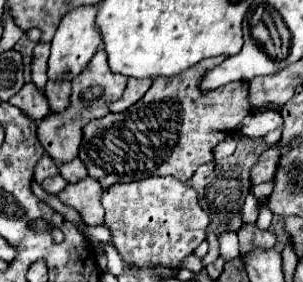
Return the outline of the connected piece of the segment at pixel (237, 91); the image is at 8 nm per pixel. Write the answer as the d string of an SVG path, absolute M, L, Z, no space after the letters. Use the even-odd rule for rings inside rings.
M225 56L204 59L173 77L155 78L147 94L121 114L107 114L83 126L79 158L91 178L103 188L123 182L135 182L149 176L175 176L187 182L197 166L213 160L213 148L249 116L247 84L231 82L202 95L198 82L209 70L221 64ZM183 90L179 96L177 92ZM189 94L189 98L185 98Z

